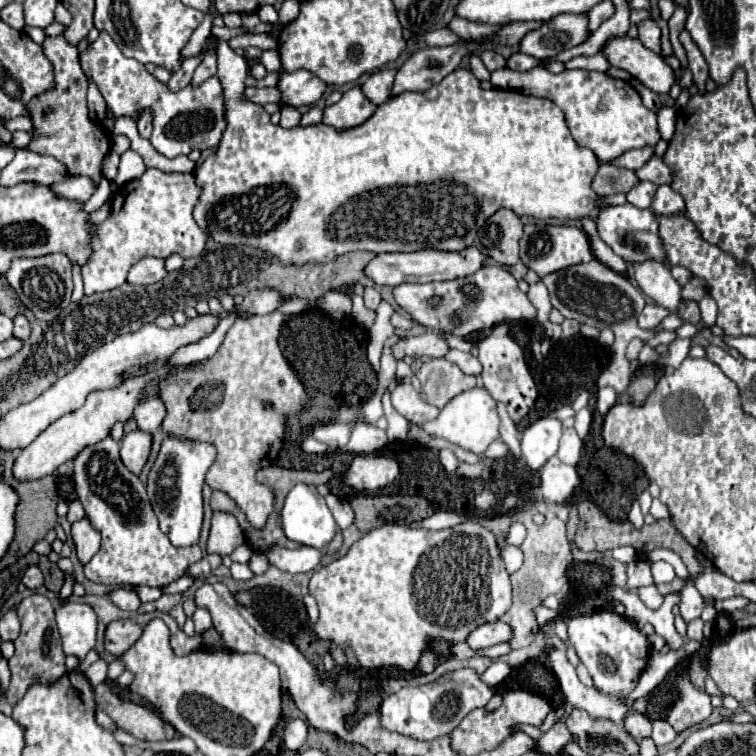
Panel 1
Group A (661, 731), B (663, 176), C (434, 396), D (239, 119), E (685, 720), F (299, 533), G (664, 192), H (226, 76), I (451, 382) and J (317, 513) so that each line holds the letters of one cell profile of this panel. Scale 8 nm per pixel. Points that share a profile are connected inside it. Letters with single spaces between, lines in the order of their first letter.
A
B
C I
D H
E
F J
G

